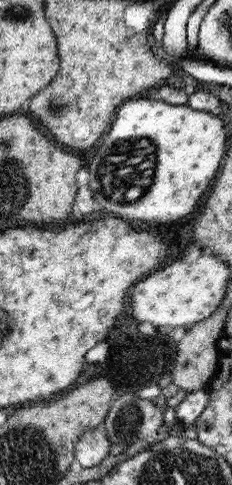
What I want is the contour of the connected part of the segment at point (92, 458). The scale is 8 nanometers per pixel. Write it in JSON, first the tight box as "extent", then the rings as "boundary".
{"extent":[76,425,111,467],"boundary":[[[103,425],[88,429],[81,434],[76,444],[76,461],[81,467],[95,467],[108,456],[110,447],[111,442]]]}

